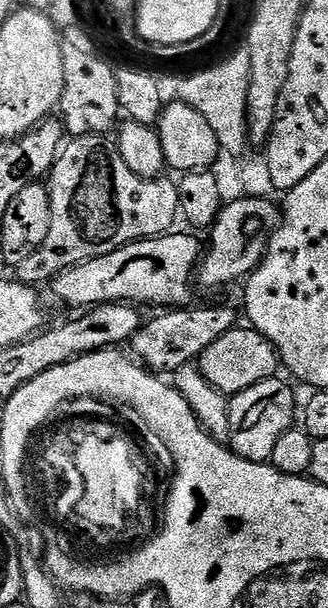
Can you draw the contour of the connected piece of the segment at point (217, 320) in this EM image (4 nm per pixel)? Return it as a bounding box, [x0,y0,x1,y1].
[129,307,240,373]

